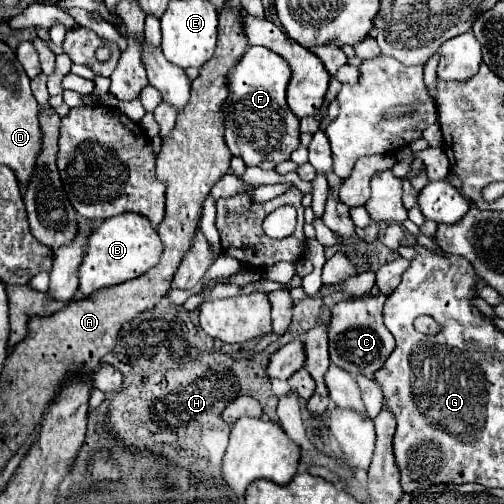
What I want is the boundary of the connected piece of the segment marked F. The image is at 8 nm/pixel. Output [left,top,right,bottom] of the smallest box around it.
[225,46,299,166]

